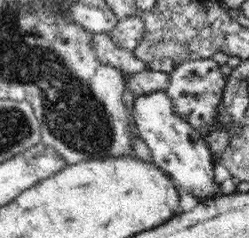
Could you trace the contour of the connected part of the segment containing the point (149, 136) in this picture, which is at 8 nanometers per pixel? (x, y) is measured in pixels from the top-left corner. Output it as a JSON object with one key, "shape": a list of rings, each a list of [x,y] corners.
{"shape":[[[165,90],[137,94],[132,116],[138,135],[151,150],[154,163],[159,169],[167,171],[176,185],[180,185],[183,191],[197,197],[199,201],[223,195],[221,184],[215,181],[215,161],[206,141],[185,118],[173,110],[173,102]]]}

